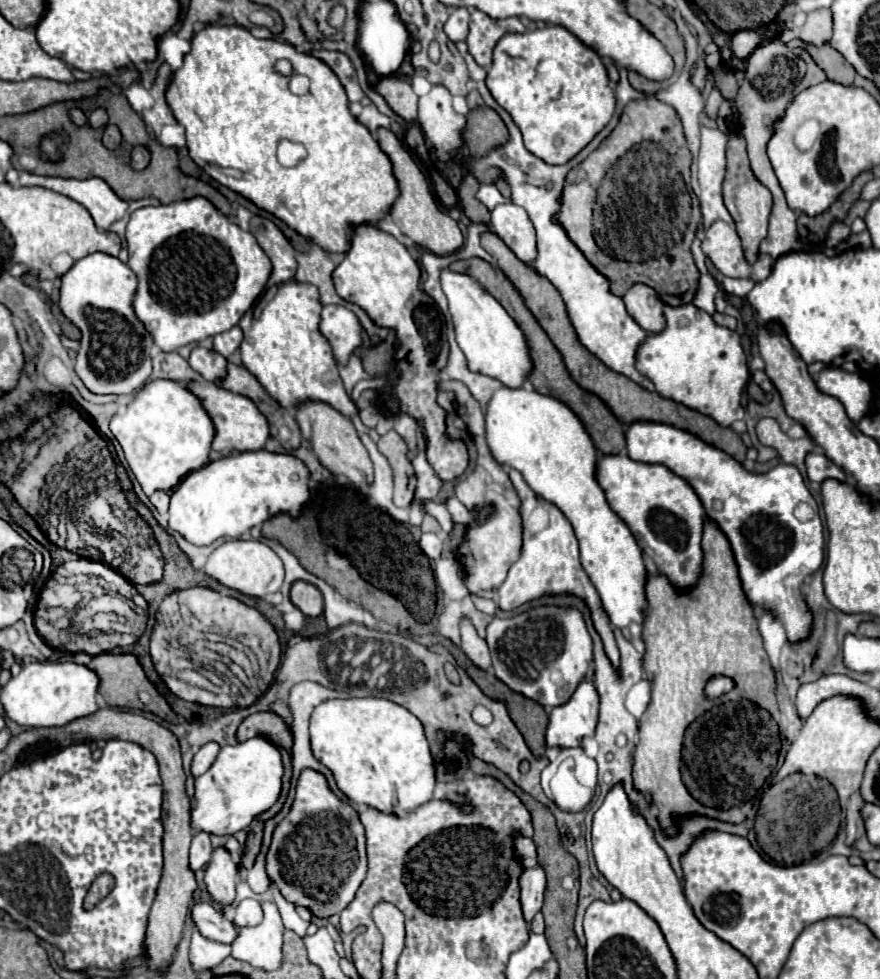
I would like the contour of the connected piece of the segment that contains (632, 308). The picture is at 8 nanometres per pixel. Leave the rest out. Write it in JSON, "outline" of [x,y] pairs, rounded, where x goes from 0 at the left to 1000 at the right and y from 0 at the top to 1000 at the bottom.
{"outline":[[[720,289],[707,301],[709,314],[716,324],[736,340],[752,338],[752,314],[755,309],[748,305],[748,299],[730,289]]]}

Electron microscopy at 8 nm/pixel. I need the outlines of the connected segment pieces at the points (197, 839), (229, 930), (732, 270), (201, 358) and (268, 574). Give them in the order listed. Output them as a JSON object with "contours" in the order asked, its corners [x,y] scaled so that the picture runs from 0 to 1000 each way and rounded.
{"contours":[[[[223,849],[218,857],[218,865],[216,865],[216,886],[220,890],[234,886],[234,882],[239,879],[239,869],[241,869],[239,853],[232,849]]],[[[243,922],[220,924],[218,937],[220,937],[225,951],[241,961],[250,961],[250,963],[255,961],[261,965],[270,957],[270,947],[259,939],[259,935],[252,931],[252,926],[248,926]]],[[[814,226],[802,236],[802,242],[798,246],[800,260],[811,269],[811,273],[823,283],[850,283],[855,287],[868,287],[880,271],[880,265],[873,260],[873,271],[852,271],[845,265],[839,238],[834,230]]],[[[223,354],[214,367],[214,371],[236,389],[241,391],[250,391],[255,385],[257,385],[257,373],[259,369],[248,363],[245,359],[241,356],[230,356],[230,354]]],[[[257,553],[252,555],[250,559],[245,559],[234,575],[234,587],[245,591],[248,596],[266,602],[266,604],[273,604],[277,608],[284,608],[284,610],[302,610],[307,606],[314,606],[323,593],[323,579],[320,579],[320,573],[316,571],[316,567],[305,559],[300,557],[298,553]]]]}

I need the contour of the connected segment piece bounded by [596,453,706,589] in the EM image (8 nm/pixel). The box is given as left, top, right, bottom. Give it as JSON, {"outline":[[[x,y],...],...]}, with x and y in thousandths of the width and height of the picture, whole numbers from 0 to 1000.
{"outline":[[[709,463],[684,465],[677,473],[677,491],[695,522],[714,536],[723,555],[743,573],[745,581],[770,602],[786,600],[798,583],[795,551],[802,526],[789,499],[761,479],[720,471]]]}

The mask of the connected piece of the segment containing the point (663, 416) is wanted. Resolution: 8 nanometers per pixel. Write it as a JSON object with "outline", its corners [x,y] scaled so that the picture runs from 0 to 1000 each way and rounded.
{"outline":[[[548,238],[545,240],[545,250],[564,265],[566,273],[575,279],[575,283],[584,289],[584,293],[591,297],[598,314],[605,318],[605,322],[611,326],[611,330],[616,332],[616,336],[625,342],[627,350],[634,354],[634,359],[641,365],[641,371],[648,379],[648,383],[652,383],[652,389],[659,395],[666,395],[666,399],[675,399],[691,416],[693,420],[698,420],[698,424],[709,432],[716,434],[718,430],[745,430],[745,432],[759,432],[766,434],[770,438],[777,438],[786,444],[793,444],[798,450],[818,457],[820,461],[825,461],[827,465],[832,465],[836,471],[845,471],[848,467],[848,455],[843,453],[841,444],[836,444],[830,436],[820,436],[816,434],[809,426],[798,424],[789,418],[777,416],[775,412],[768,412],[764,408],[757,408],[752,403],[748,403],[745,399],[734,399],[732,395],[727,395],[725,391],[711,387],[709,383],[702,383],[698,379],[693,379],[682,367],[677,367],[670,359],[666,359],[666,354],[661,354],[661,350],[655,344],[655,338],[645,326],[643,314],[639,309],[639,303],[634,301],[634,297],[630,297],[630,291],[614,281],[607,273],[598,271],[595,267],[591,267],[577,252],[575,248],[564,240],[564,238]]]}

